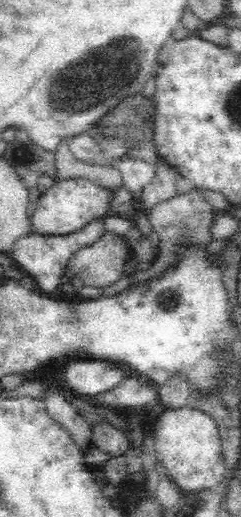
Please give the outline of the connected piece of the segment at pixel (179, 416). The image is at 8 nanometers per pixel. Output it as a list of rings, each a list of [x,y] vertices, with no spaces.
[[[190,404],[167,408],[163,413],[159,413],[157,422],[151,425],[151,431],[157,463],[166,467],[168,477],[173,479],[182,491],[217,485],[223,471],[220,439],[215,420],[209,414]]]

